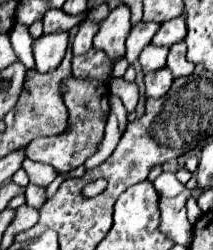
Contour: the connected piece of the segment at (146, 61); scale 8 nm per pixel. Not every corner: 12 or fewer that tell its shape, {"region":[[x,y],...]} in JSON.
{"region":[[149,44],[139,56],[143,72],[165,68],[169,48]]}

